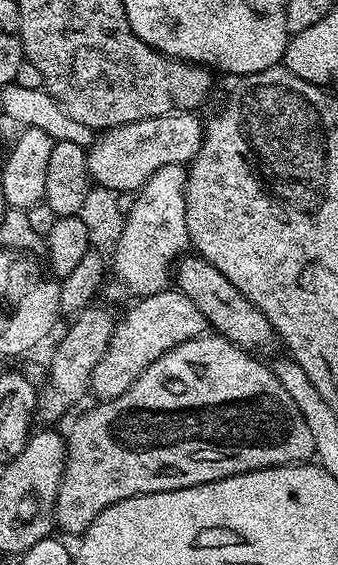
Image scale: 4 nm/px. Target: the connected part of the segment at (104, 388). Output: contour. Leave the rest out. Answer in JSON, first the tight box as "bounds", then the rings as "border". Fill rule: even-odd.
{"bounds":[89,288,208,399],"border":[[[167,288],[155,294],[149,294],[146,298],[137,299],[133,304],[135,306],[128,307],[123,318],[119,317],[115,321],[108,352],[104,352],[104,356],[100,356],[100,364],[96,364],[96,368],[92,368],[89,393],[95,394],[95,399],[115,398],[128,392],[128,388],[132,388],[132,384],[140,376],[140,372],[144,372],[144,368],[148,368],[148,364],[152,364],[152,360],[160,360],[160,356],[164,356],[164,352],[176,348],[176,344],[184,344],[184,340],[192,340],[197,334],[203,333],[208,326],[200,308],[196,308],[196,304],[192,304],[192,300],[188,300],[188,296],[184,296],[177,288]]]}

